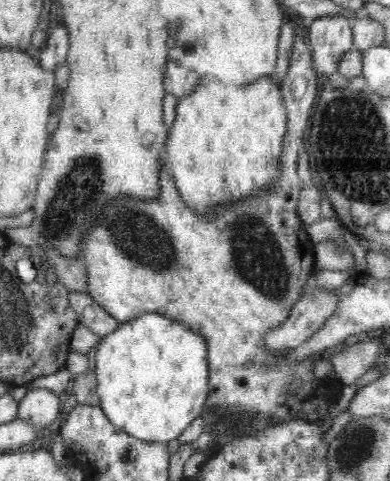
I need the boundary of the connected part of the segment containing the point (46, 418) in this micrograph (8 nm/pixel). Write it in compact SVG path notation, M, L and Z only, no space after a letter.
M28 388L19 401L16 419L29 420L36 428L50 428L62 411L60 399L54 392L39 388Z

